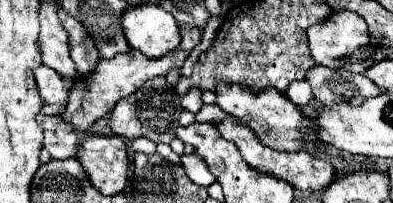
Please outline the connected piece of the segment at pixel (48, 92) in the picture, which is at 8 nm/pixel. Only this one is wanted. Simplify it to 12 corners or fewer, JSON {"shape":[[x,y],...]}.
{"shape":[[45,65],[33,69],[41,113],[61,115],[73,81]]}

